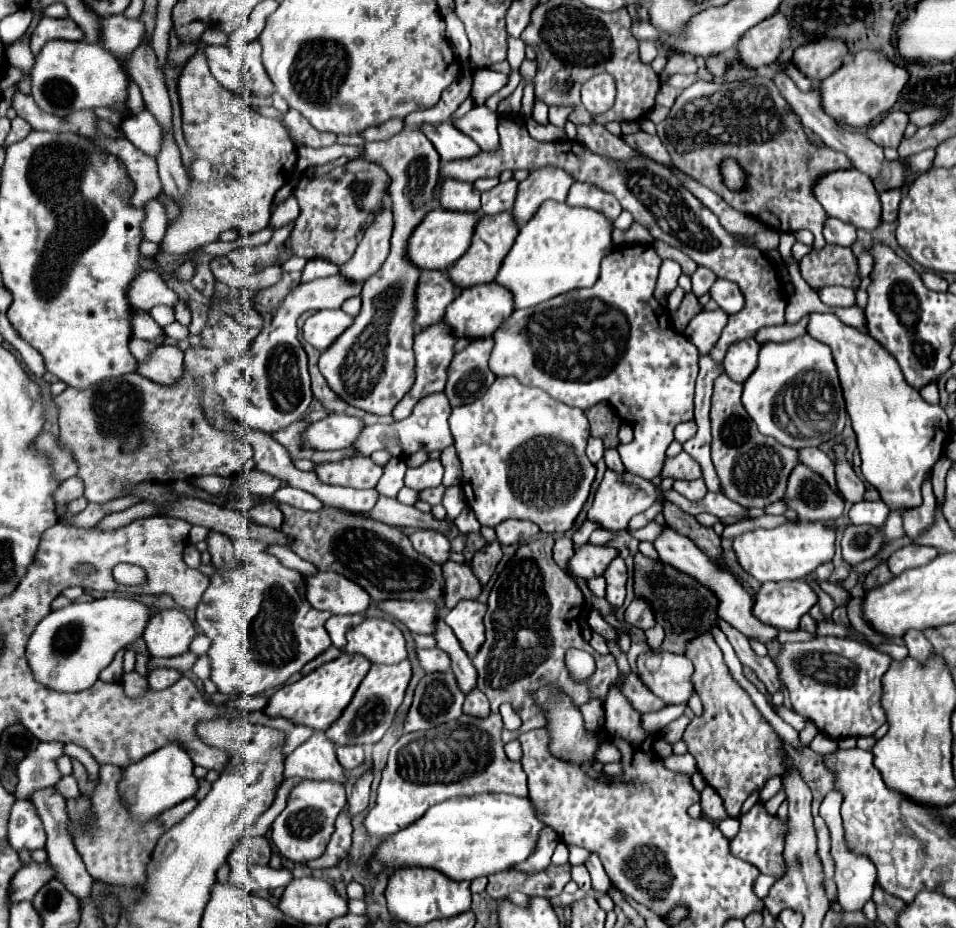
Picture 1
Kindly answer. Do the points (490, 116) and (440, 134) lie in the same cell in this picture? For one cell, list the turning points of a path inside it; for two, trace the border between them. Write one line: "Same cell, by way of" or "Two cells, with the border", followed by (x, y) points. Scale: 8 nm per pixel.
Two cells, with the border (453, 122), (457, 130), (463, 131), (469, 138), (472, 138), (473, 142), (476, 142), (482, 151)

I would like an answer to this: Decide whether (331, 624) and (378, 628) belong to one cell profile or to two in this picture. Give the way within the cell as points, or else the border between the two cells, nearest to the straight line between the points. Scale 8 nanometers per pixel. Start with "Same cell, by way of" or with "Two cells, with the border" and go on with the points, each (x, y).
Two cells, with the border (344, 651), (345, 644), (347, 644), (347, 632), (351, 630), (352, 627), (357, 626), (357, 624), (359, 624), (359, 622), (362, 621), (363, 617)

